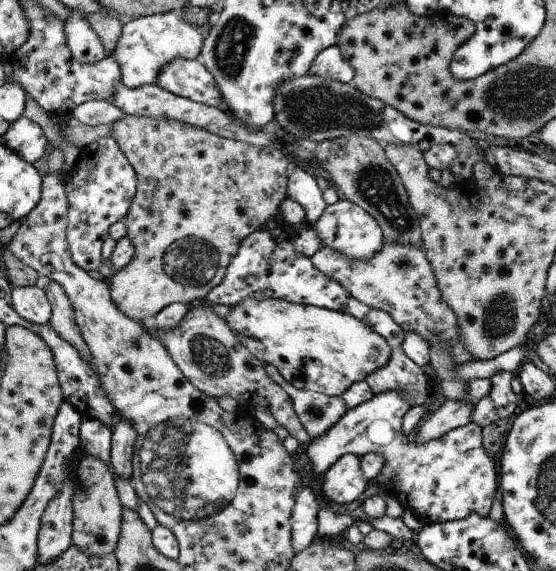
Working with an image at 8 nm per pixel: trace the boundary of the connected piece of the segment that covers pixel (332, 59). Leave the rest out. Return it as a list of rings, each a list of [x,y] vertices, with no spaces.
[[[337,45],[321,51],[308,73],[341,83],[350,83],[355,77],[355,69],[343,59],[341,49]]]

